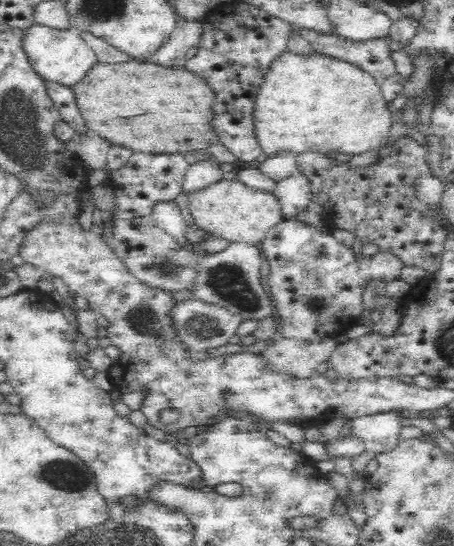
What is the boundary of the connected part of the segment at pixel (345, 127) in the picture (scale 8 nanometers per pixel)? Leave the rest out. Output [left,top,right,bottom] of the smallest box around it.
[254,49,394,156]

